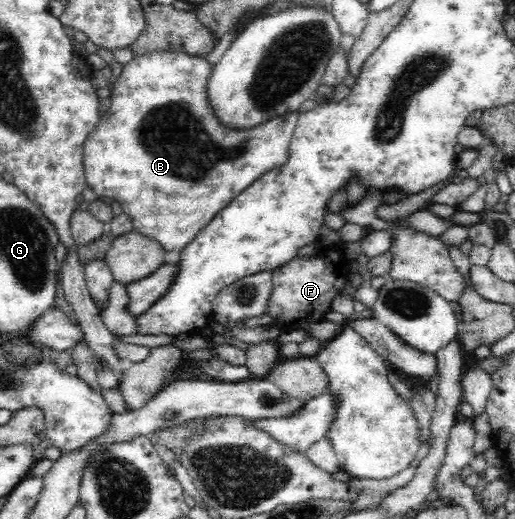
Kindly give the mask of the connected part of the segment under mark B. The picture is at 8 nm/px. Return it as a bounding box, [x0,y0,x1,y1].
[83,50,300,259]

